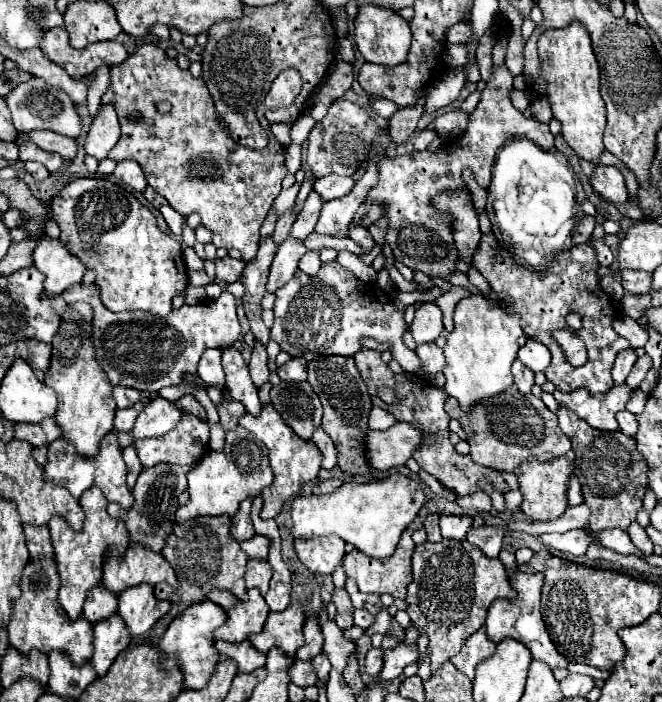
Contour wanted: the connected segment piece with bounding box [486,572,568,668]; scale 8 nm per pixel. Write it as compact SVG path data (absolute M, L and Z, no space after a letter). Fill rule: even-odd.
M516 572L510 578L510 586L518 592L518 596L512 598L512 600L498 598L498 600L494 600L490 604L488 618L486 618L486 632L488 632L488 638L492 642L496 642L496 644L500 640L504 640L506 636L516 638L524 646L528 646L528 650L532 652L532 656L536 660L546 662L550 668L566 668L568 660L560 652L556 652L556 646L552 644L552 640L550 640L550 636L546 632L544 620L542 620L542 612L540 612L540 590L542 590L542 584L544 584L544 576L542 574Z

